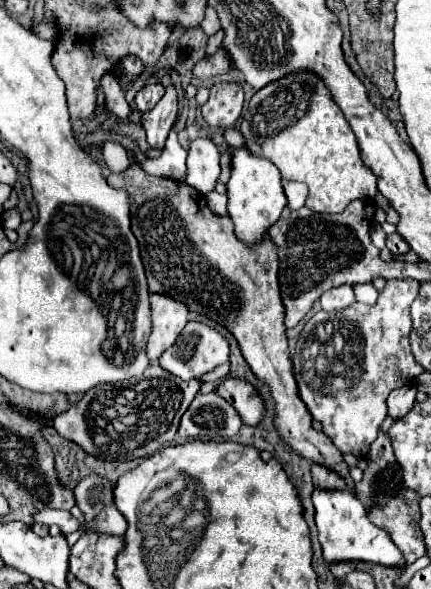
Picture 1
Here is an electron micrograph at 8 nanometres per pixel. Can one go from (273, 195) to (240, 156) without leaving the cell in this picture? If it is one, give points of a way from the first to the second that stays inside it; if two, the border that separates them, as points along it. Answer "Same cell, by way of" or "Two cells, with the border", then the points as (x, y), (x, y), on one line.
Same cell, by way of (261, 171)

